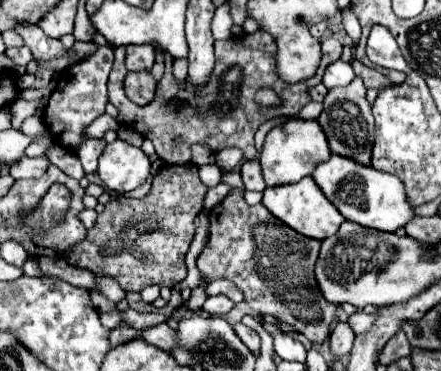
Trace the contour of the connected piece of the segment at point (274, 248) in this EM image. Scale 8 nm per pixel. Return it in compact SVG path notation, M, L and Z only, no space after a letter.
M233 188L227 198L209 212L209 240L197 258L197 268L205 284L195 286L191 300L185 306L191 310L201 308L207 298L207 284L225 278L243 292L247 306L255 314L271 314L293 326L311 342L321 344L329 336L329 324L337 312L337 306L325 302L325 296L317 290L317 278L313 274L321 240L297 234L297 230L291 230L269 214L263 204L249 206L243 194L243 190Z

